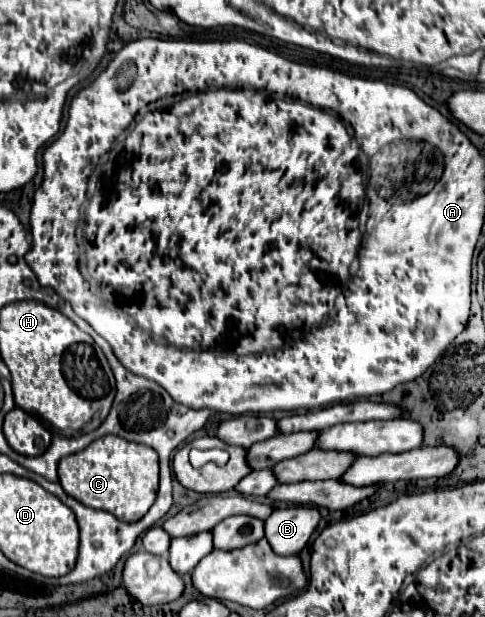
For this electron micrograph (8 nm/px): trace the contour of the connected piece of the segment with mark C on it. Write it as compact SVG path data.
M103 436L85 450L59 460L59 484L81 504L111 512L123 522L137 522L153 506L159 486L157 452L119 436Z

